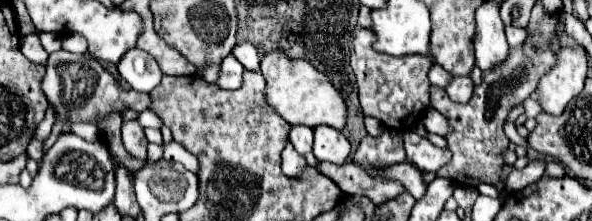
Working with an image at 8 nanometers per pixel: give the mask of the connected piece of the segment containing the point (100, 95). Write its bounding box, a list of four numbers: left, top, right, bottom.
[43,50,151,130]

